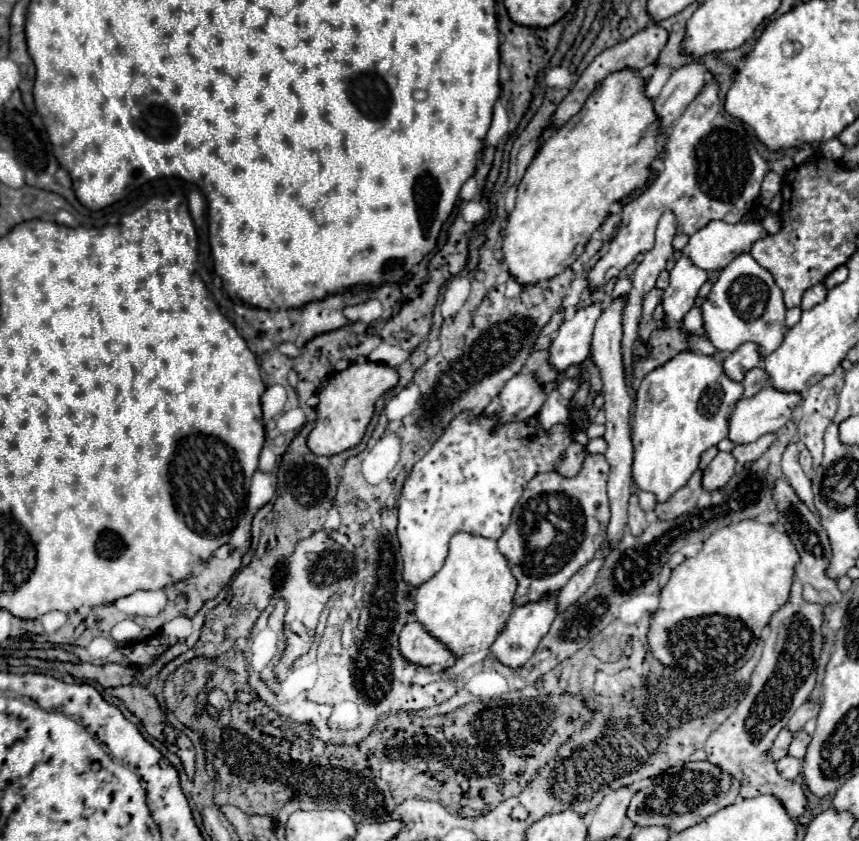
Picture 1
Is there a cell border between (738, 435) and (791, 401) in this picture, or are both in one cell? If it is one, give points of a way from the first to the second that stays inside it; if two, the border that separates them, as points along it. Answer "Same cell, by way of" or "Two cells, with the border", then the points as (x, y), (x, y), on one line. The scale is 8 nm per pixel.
Same cell, by way of (782, 403)

